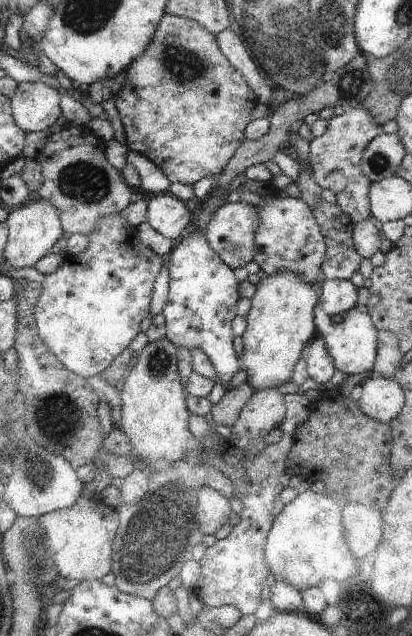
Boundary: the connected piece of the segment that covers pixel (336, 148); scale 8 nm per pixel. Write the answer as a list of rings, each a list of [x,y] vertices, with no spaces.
[[[357,106],[353,110],[346,108],[345,113],[341,116],[332,117],[329,121],[329,125],[329,130],[327,130],[323,136],[315,137],[310,142],[310,154],[308,159],[311,166],[313,166],[313,173],[317,184],[335,194],[338,206],[341,206],[343,212],[351,218],[354,225],[357,225],[361,222],[368,221],[372,216],[371,203],[369,202],[372,181],[363,174],[360,165],[364,158],[365,148],[367,148],[377,136],[384,134],[383,128],[375,122],[375,118],[371,116],[371,112],[365,110],[365,108],[361,108],[361,106]]]

